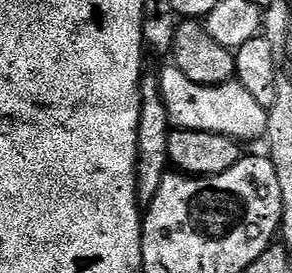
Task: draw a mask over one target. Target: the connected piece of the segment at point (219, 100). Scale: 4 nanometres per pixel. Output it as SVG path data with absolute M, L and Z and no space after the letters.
M172 63L166 65L165 70L160 70L159 80L170 126L179 129L190 129L191 131L207 131L215 135L227 135L242 143L257 141L260 137L262 140L268 134L268 109L259 107L259 103L249 94L247 87L243 87L236 79L227 81L222 85L200 85L199 83L191 83L191 79L187 79L187 75L183 75L183 71L179 71L176 65Z

